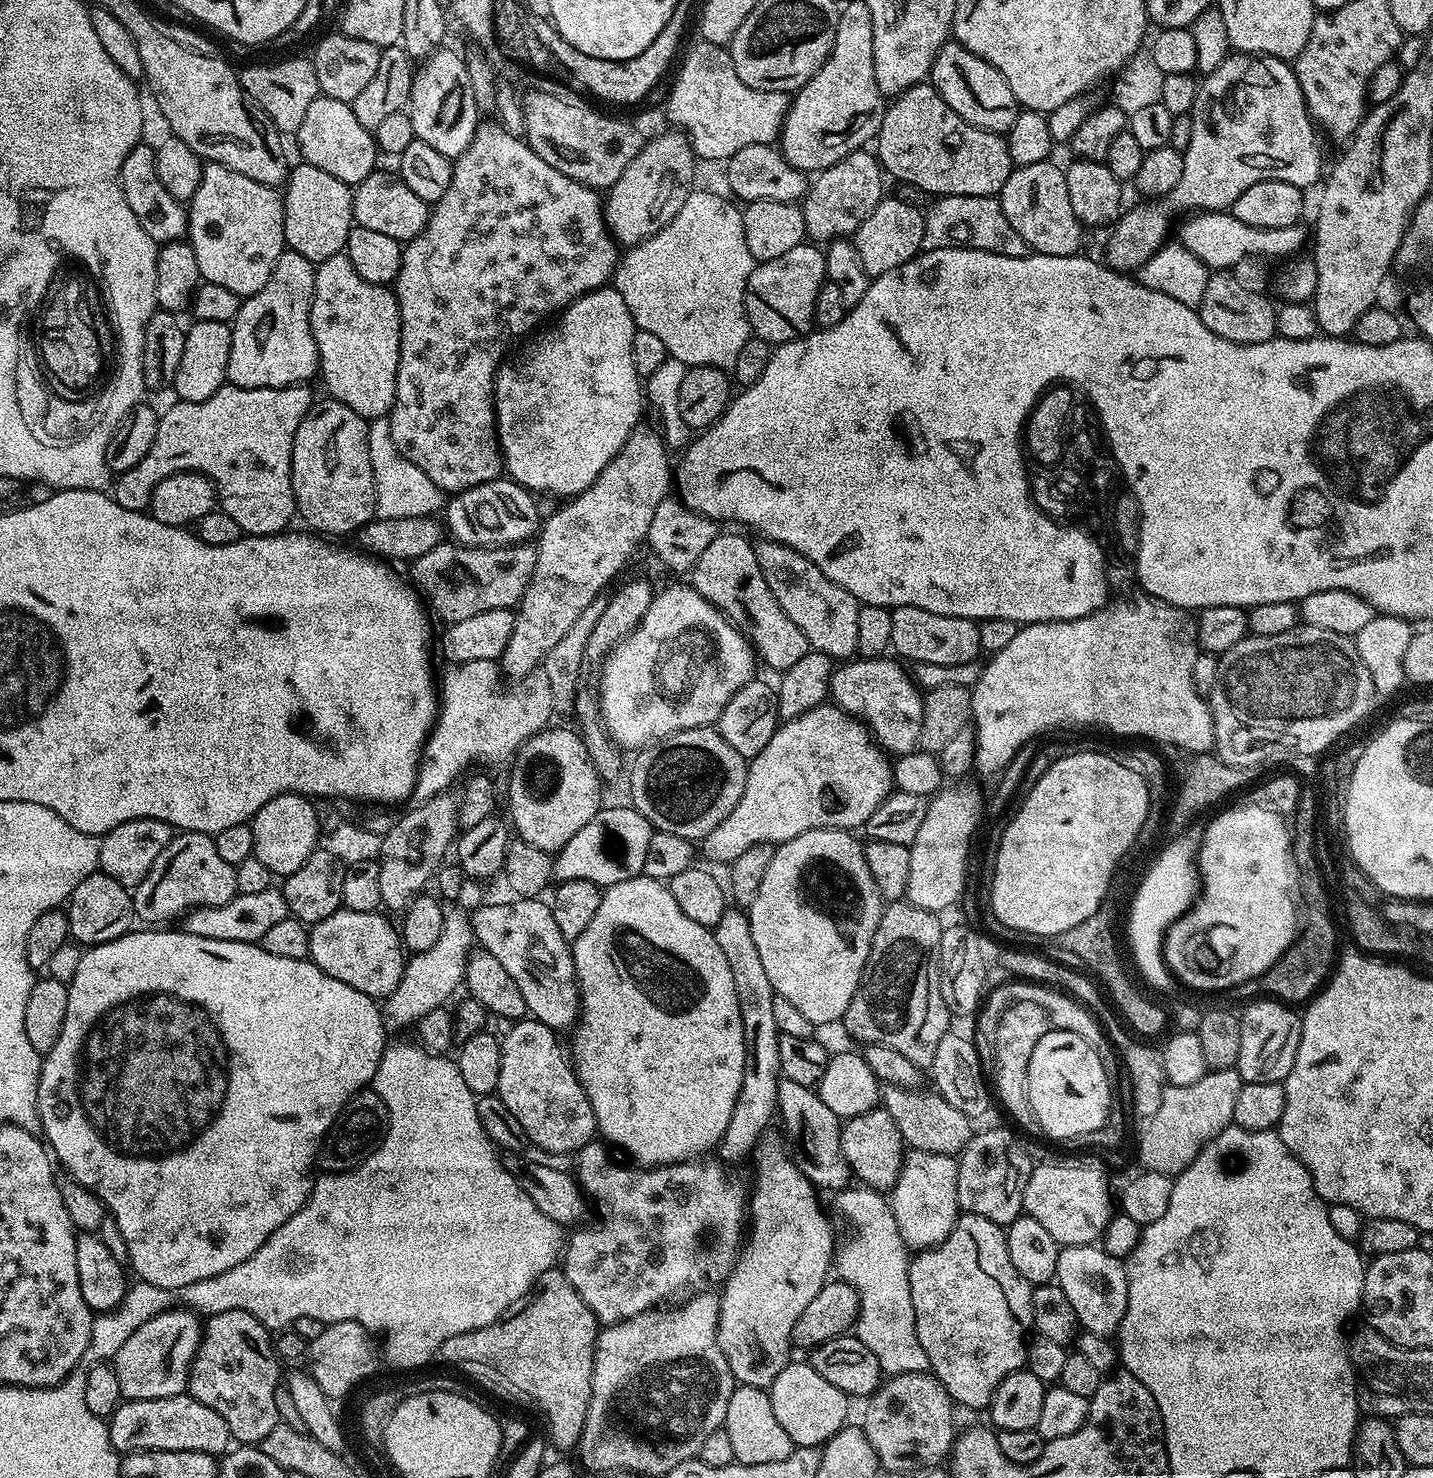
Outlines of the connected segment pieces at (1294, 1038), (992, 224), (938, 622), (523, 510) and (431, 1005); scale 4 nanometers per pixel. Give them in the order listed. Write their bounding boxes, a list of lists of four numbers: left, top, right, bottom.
[[1235,998,1301,1084],[924,196,1030,258],[891,606,982,666],[442,478,542,548],[386,882,486,1025]]

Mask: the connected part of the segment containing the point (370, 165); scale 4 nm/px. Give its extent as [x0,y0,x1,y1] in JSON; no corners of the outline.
[294,94,378,186]

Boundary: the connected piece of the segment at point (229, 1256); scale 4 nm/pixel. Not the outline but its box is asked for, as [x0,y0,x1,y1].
[36,930,386,1289]

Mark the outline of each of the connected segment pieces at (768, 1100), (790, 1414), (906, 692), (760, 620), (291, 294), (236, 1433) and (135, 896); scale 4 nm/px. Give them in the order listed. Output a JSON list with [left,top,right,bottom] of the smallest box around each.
[[714,906,782,1165],[767,1362,850,1448],[828,655,924,758],[691,531,810,670],[227,250,320,388],[187,1310,281,1446],[132,831,236,926]]

